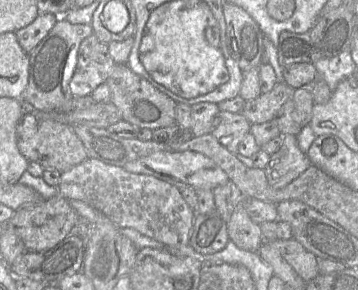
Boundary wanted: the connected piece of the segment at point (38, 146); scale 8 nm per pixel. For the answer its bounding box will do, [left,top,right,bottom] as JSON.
[18,119,88,172]

